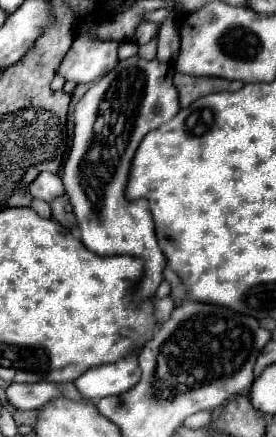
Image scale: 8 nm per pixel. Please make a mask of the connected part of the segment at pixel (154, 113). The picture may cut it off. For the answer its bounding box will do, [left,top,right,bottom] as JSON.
[63,57,179,301]

